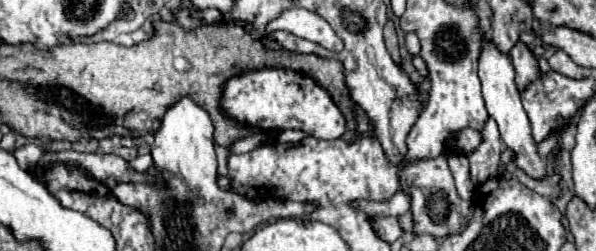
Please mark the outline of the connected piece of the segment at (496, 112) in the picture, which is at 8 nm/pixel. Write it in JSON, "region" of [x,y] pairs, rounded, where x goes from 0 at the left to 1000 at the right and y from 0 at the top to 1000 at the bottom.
{"region":[[[812,135],[805,231],[802,231],[802,311],[809,327],[809,382],[812,382],[812,406],[815,406],[815,438],[836,486],[842,566],[856,598],[866,606],[866,661],[876,669],[879,685],[889,685],[889,701],[909,701],[909,685],[916,685],[916,645],[903,622],[903,606],[896,606],[899,566],[889,542],[889,486],[886,486],[886,462],[876,430],[872,367],[866,351],[862,303],[866,303],[866,287],[862,287],[862,255],[859,255],[856,215],[839,207],[832,191],[832,175]]]}

